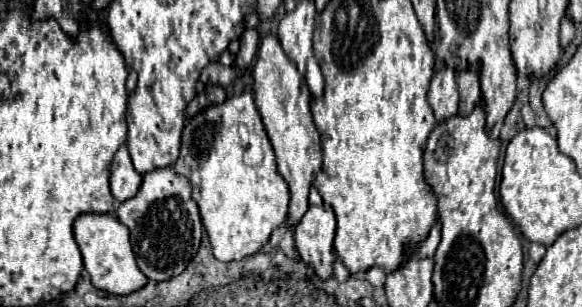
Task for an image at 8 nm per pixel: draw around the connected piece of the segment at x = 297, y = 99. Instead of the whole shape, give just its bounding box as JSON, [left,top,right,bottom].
[253,36,323,228]

